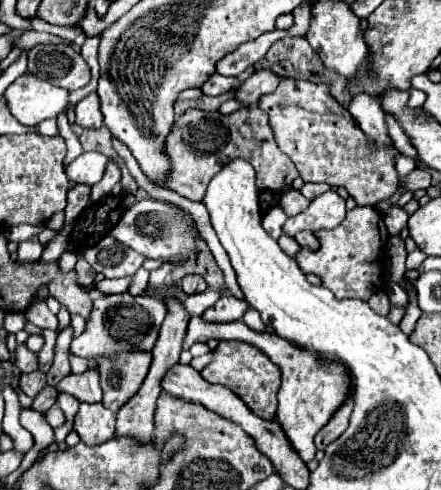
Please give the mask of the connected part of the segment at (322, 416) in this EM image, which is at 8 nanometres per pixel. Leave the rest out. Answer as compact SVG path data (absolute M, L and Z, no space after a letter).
M191 316L187 334L183 340L183 350L189 350L195 342L207 342L211 338L217 340L243 340L251 342L259 350L263 350L271 362L275 362L281 368L281 390L279 390L279 406L277 406L277 416L279 424L283 426L283 432L287 434L287 440L291 440L291 446L299 454L303 462L311 462L315 458L315 444L313 438L321 430L323 424L331 418L331 414L341 406L341 402L351 394L351 376L345 370L345 366L337 362L327 362L325 358L319 358L317 352L297 348L291 342L279 338L277 334L269 332L255 332L247 328L241 320L227 322L227 324L211 324L205 322L201 316Z

